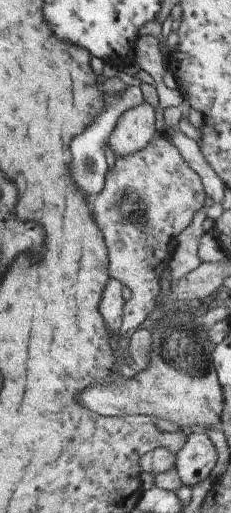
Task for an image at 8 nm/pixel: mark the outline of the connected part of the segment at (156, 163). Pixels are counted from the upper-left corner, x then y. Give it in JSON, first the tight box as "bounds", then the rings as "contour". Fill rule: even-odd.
{"bounds":[95,134,206,368],"contour":[[[161,134],[146,149],[117,158],[115,167],[106,174],[103,190],[95,199],[95,223],[101,229],[105,247],[109,251],[109,276],[133,292],[131,299],[123,302],[122,328],[119,331],[117,350],[122,362],[132,368],[134,361],[126,337],[127,330],[137,329],[153,312],[160,293],[159,276],[170,264],[176,238],[192,223],[193,215],[203,207],[205,199],[206,194],[199,175],[189,167],[171,140]]]}

